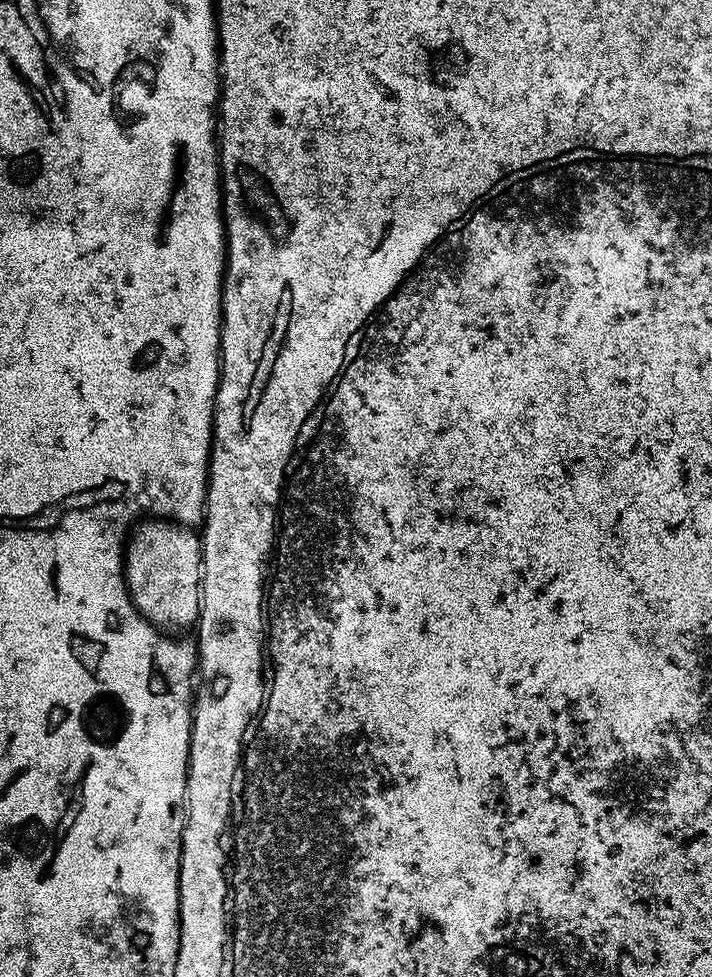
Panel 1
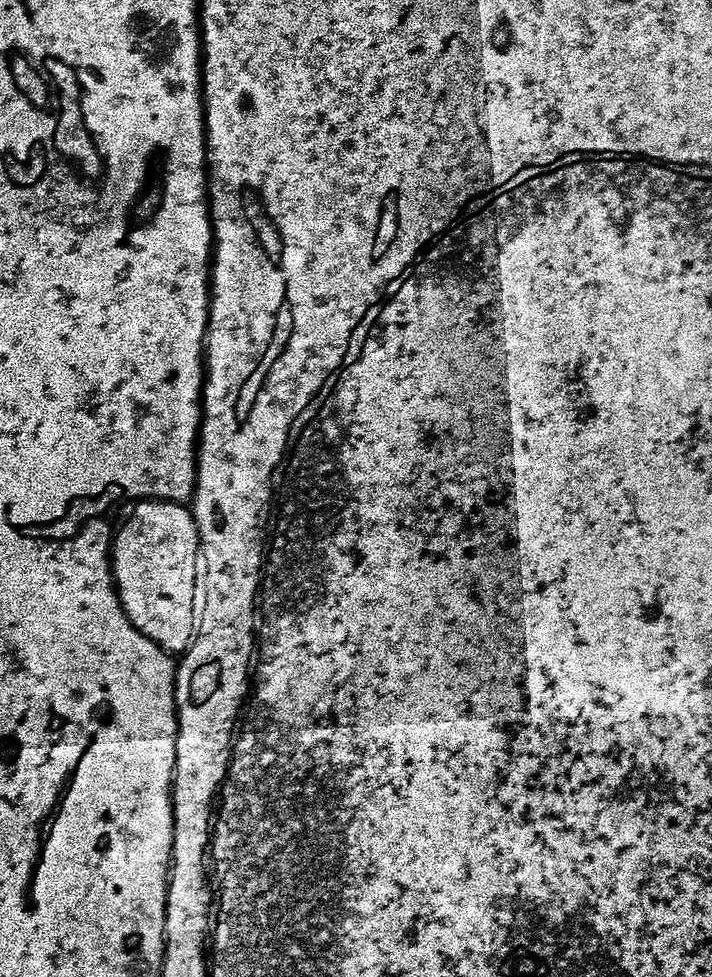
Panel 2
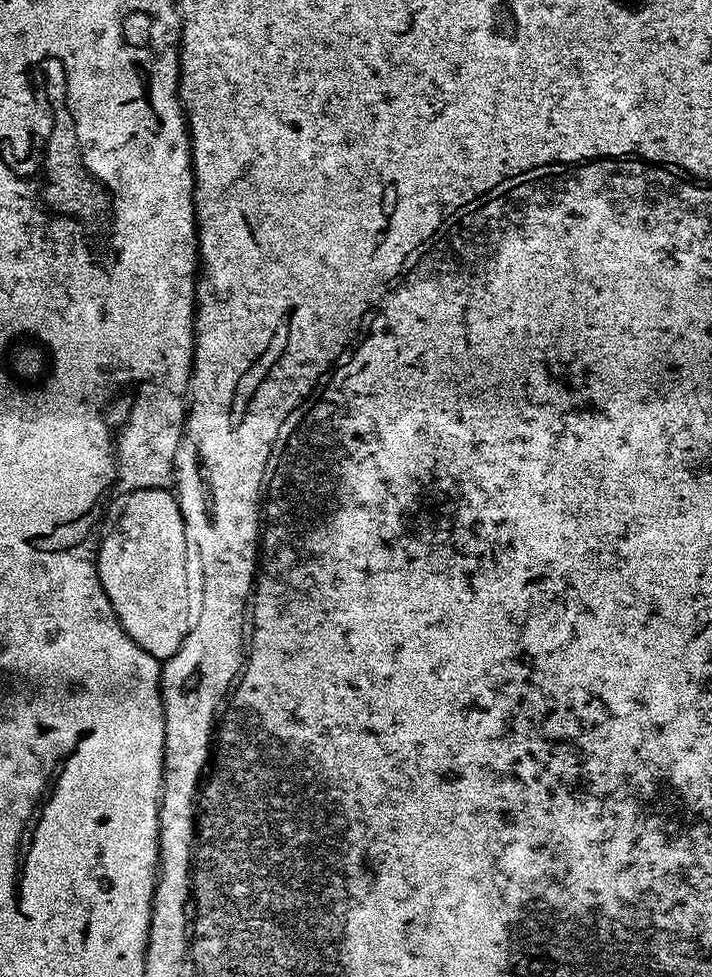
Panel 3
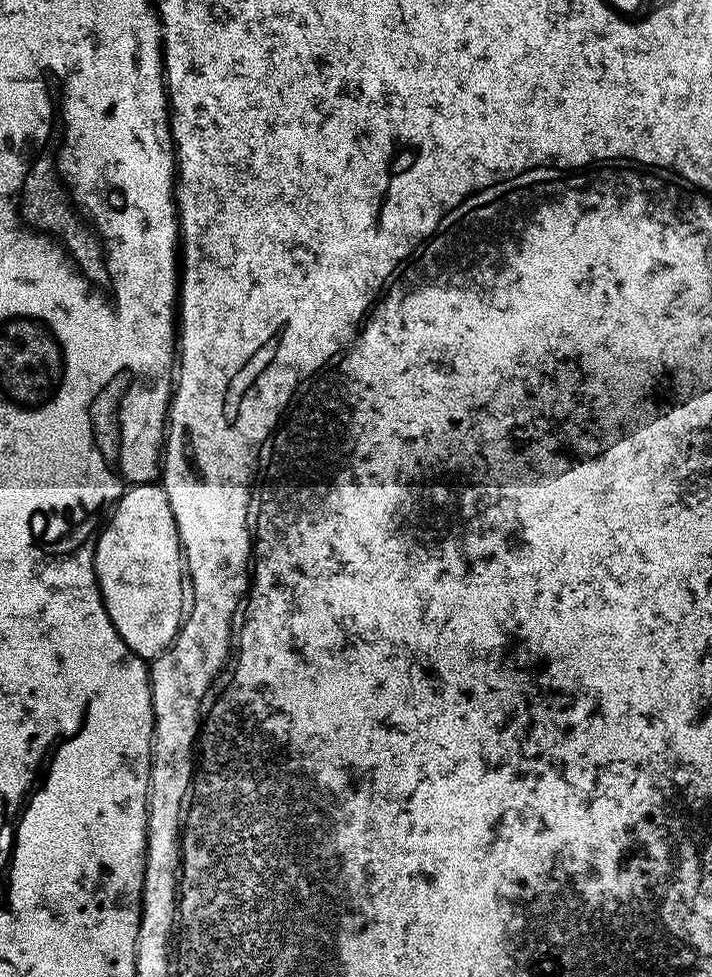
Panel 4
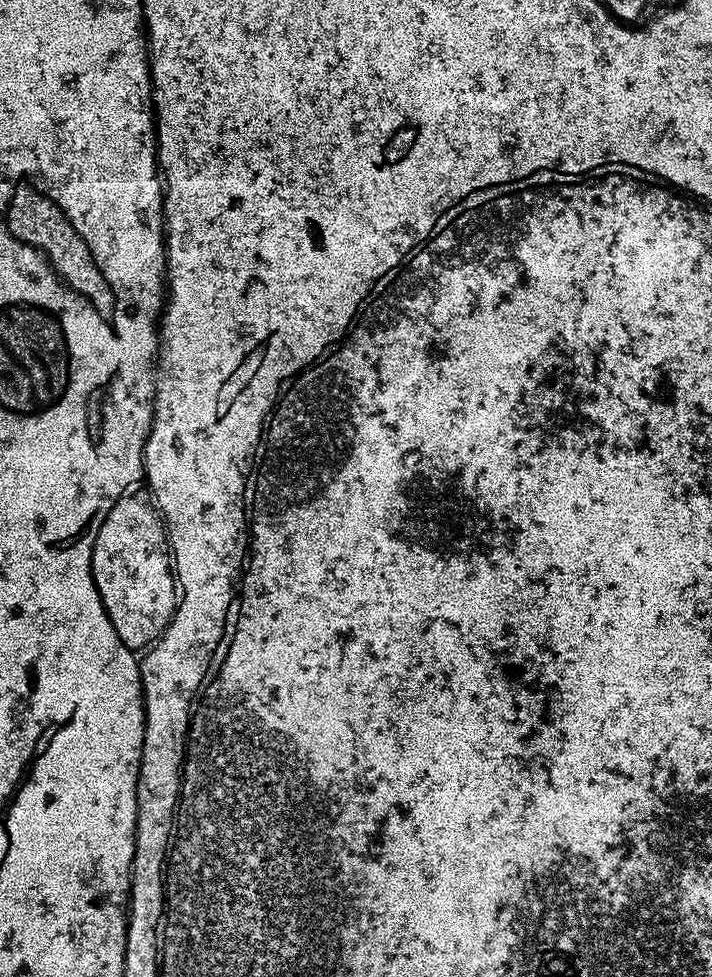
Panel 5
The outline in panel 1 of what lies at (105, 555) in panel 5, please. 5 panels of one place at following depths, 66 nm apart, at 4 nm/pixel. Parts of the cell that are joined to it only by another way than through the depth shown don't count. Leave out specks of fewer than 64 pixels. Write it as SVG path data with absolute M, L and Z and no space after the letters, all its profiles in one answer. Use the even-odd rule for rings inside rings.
M148 518L143 522L137 523L131 529L130 535L126 540L126 551L124 554L124 581L128 584L128 595L132 598L132 604L136 607L137 612L140 612L155 628L163 630L168 634L176 634L179 628L188 628L197 623L200 618L200 597L202 595L202 540L199 535L196 536L191 527L183 524L177 524L163 518Z

